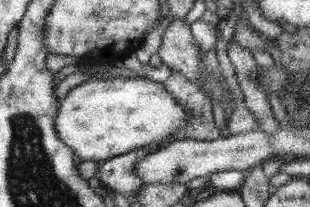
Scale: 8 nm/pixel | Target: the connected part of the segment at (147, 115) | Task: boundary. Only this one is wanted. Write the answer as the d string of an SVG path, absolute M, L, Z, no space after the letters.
M147 78L90 79L77 85L61 100L57 128L59 137L84 161L103 163L111 158L122 157L139 148L150 147L153 143L173 141L188 124L187 108L178 104L173 94L158 81Z

